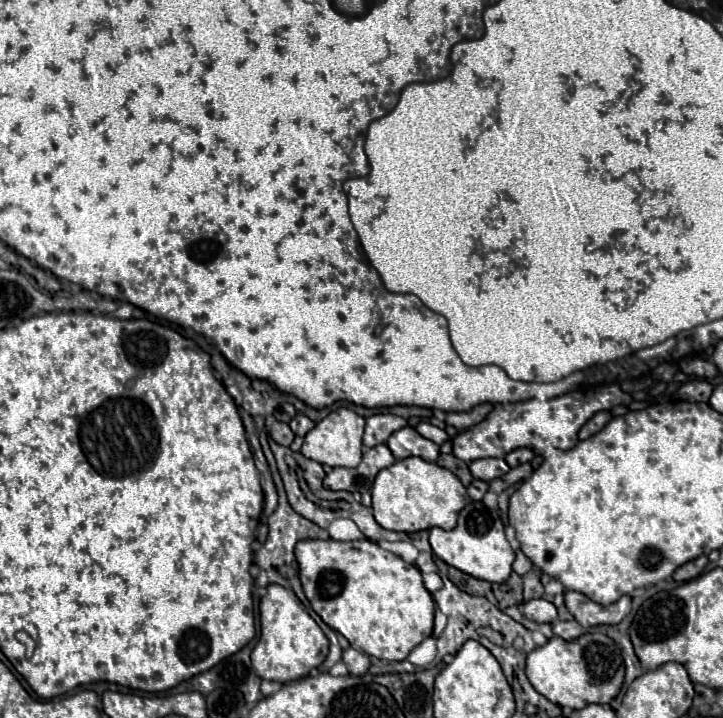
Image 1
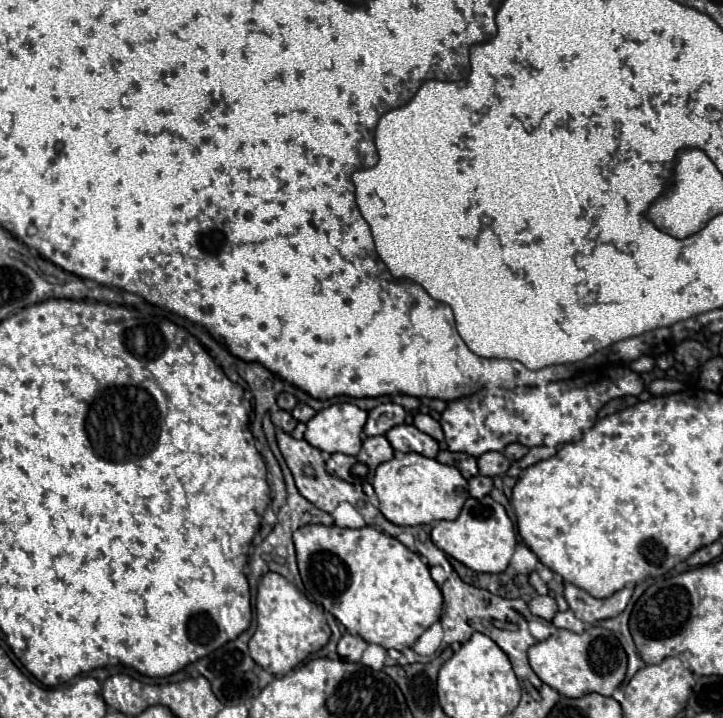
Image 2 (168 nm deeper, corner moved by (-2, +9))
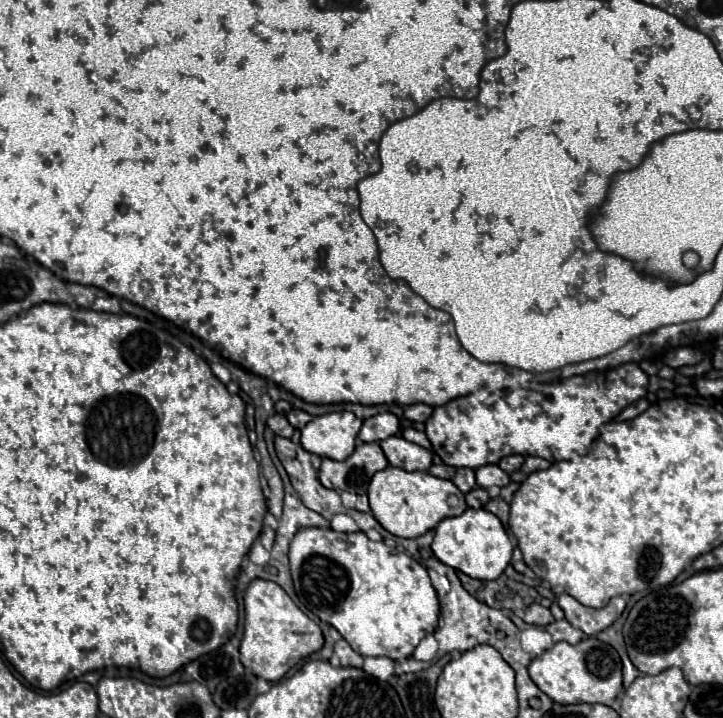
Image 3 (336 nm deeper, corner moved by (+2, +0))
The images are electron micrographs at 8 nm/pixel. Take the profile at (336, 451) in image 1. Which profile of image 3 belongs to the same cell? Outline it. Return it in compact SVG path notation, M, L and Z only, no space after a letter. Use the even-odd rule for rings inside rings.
M351 411L319 415L301 429L301 445L319 457L343 461L353 453L359 429L361 419Z

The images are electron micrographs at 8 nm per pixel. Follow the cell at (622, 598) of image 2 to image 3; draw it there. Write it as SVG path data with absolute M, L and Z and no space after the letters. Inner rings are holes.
M561 593L557 597L557 603L563 609L565 619L573 627L579 627L585 635L597 635L603 629L607 629L623 613L623 609L627 605L625 597L613 597L605 607L591 609L591 607L581 605L577 599L573 599L567 593Z

